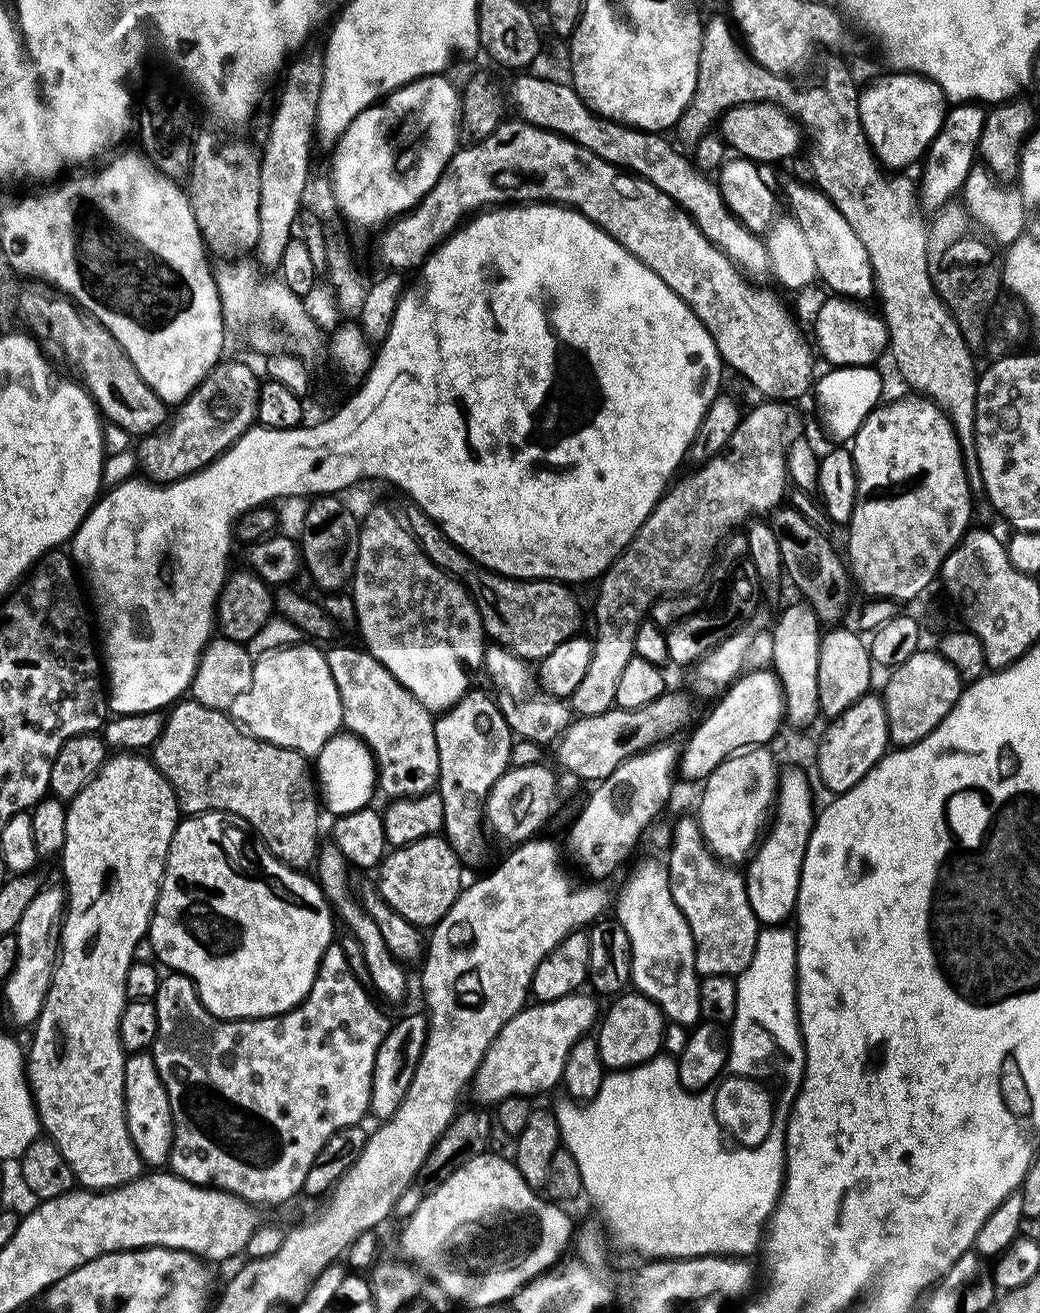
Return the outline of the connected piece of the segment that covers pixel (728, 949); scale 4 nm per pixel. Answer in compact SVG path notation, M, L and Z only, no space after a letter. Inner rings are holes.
M695 815L672 824L672 847L666 852L670 894L682 910L696 947L696 975L735 976L750 966L762 927L747 898L745 877L731 863L713 855L704 842Z

